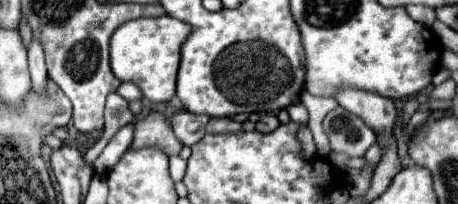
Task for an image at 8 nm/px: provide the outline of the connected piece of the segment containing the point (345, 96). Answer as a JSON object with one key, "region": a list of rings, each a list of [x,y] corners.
{"region":[[[341,89],[333,97],[343,109],[363,117],[363,121],[381,135],[393,133],[397,111],[391,99],[379,97],[379,93],[367,93],[365,89]]]}

